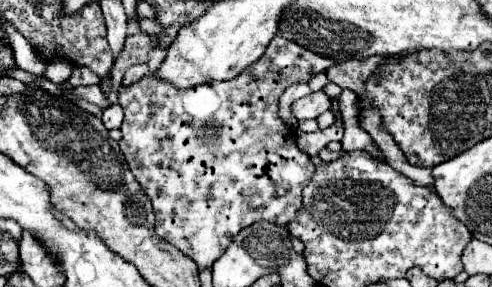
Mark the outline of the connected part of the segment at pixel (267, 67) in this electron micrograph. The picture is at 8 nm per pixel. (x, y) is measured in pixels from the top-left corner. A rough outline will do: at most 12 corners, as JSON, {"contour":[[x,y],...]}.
{"contour":[[276,36],[236,80],[118,90],[156,234],[210,268],[294,220],[278,116],[334,60]]}

